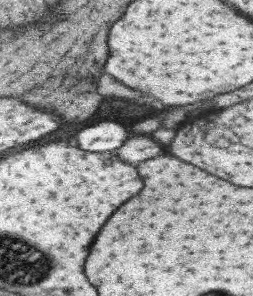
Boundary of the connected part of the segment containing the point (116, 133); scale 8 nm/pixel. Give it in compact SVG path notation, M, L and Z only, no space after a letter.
M103 121L103 123L81 129L70 139L70 142L83 151L113 152L111 149L117 149L129 135L131 133L127 133L127 129L123 125L113 123L113 121Z

